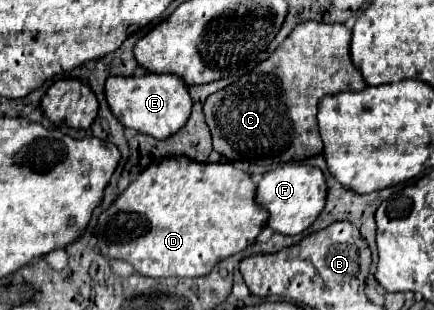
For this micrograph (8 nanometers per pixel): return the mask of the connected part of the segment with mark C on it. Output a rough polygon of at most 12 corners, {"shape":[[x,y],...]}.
{"shape":[[298,24],[204,104],[246,170],[322,154],[324,96],[366,82],[344,24]]}

